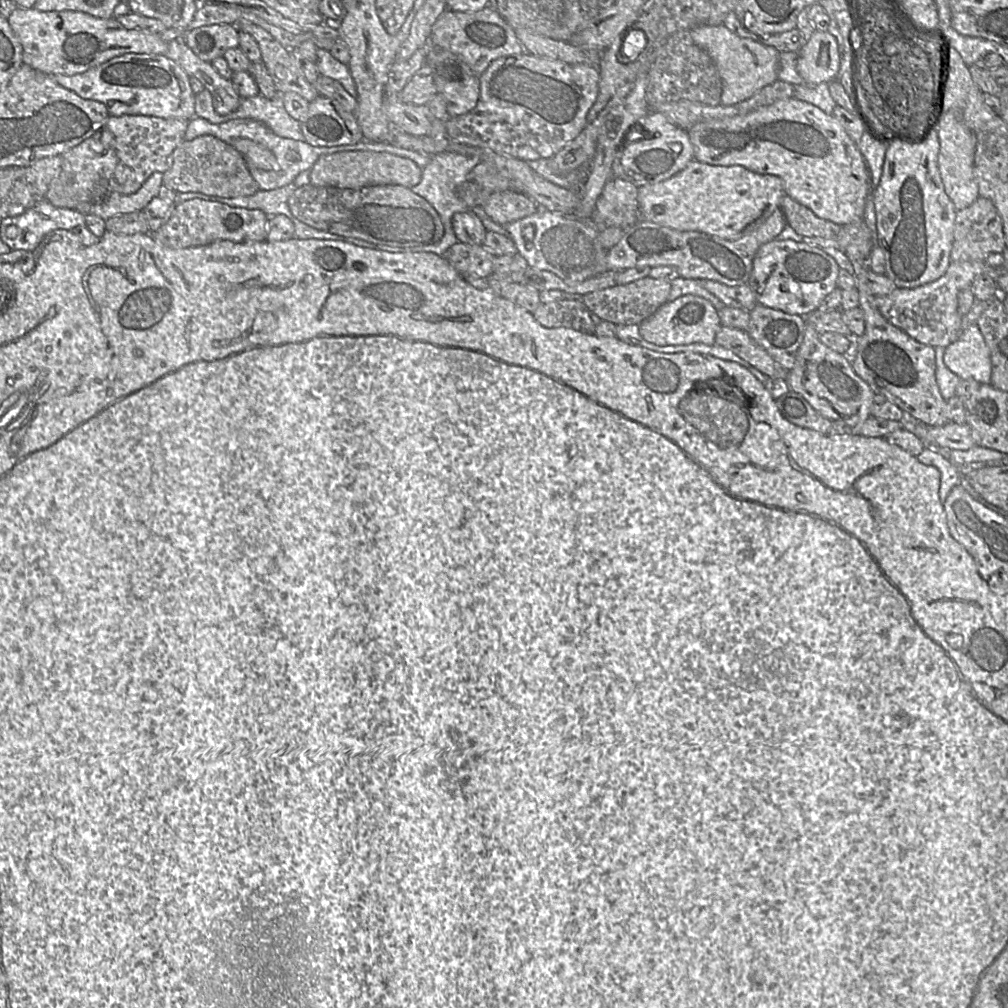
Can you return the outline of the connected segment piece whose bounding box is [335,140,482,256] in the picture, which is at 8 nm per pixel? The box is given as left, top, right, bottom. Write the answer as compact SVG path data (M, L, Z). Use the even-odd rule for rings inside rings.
M361 140L356 144L339 145L335 148L336 151L371 151L371 152L387 152L399 157L405 156L414 161L417 165L424 165L422 169L421 181L410 188L415 194L423 197L439 214L444 226L444 235L442 239L431 245L413 246L413 247L395 247L387 244L372 243L372 250L380 250L391 253L405 253L405 252L429 252L438 256L443 256L454 244L458 243L452 227L452 217L459 212L467 212L471 209L462 201L457 195L457 188L465 181L466 176L473 170L473 168L482 161L479 157L468 157L455 152L445 151L433 156L429 156L417 151L412 151L404 148L392 146L387 142L373 142Z

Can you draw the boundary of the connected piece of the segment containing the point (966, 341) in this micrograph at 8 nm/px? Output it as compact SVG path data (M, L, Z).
M976 324L963 328L958 338L945 348L943 362L961 380L991 383L990 350Z

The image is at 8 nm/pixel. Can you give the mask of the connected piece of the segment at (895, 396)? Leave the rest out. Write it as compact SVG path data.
M839 244L838 249L840 249L842 252L845 253L845 255L849 258L851 261L851 264L853 266L853 276L855 277L855 288L859 292L859 307L863 310L864 313L864 319L865 319L865 331L862 336L858 338L858 351L857 351L857 356L855 360L851 363L852 368L854 372L862 379L864 380L871 388L873 393L875 394L882 394L884 395L891 403L895 404L898 406L906 415L909 415L916 421L920 421L923 424L927 426L942 426L945 423L948 422L946 418L946 400L942 397L939 387L936 382L936 352L935 352L935 347L928 346L925 344L922 344L918 341L916 341L914 338L910 337L907 333L902 331L901 329L897 328L896 326L890 324L880 313L880 311L877 309L875 303L874 303L874 296L869 289L867 283L866 283L866 272L868 269L867 263L865 263L863 259L863 254L862 253L855 253L853 248L850 247L845 247L844 249L840 248Z

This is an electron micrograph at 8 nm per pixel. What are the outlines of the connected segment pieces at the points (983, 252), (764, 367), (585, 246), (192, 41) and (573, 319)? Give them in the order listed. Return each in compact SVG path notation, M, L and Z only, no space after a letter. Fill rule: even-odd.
M979 197L970 206L957 212L954 224L954 246L960 250L960 261L984 261L992 253L1007 247L1000 214L990 199Z
M720 326L715 344L732 351L769 378L785 378L776 361L745 330Z
M541 208L533 215L501 226L506 229L518 253L530 267L551 272L566 283L582 282L608 271L608 251L600 243L600 231L589 220L581 220L575 216L565 216ZM528 226L534 227L535 235L533 240L526 242L523 230Z
M215 24L203 26L188 31L184 36L184 43L193 51L200 59L211 62L217 57L223 57L224 53L230 48L236 48L239 44L238 27L231 24Z
M560 290L541 291L540 303L533 316L545 328L572 328L585 334L594 334L597 325L592 319L592 313L583 302L583 296Z

